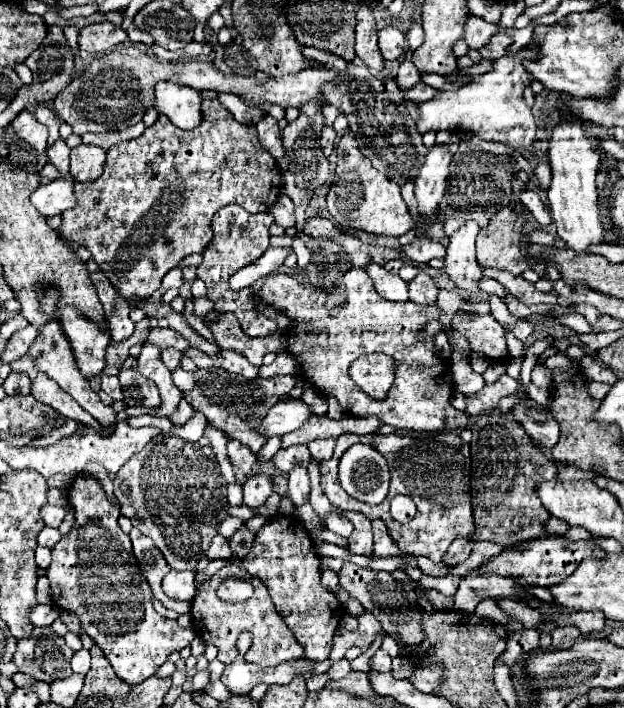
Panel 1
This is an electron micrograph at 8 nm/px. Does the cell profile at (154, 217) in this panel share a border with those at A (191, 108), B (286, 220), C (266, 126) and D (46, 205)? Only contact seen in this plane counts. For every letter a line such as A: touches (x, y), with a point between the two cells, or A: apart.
A: touches (179, 127)
B: touches (275, 202)
C: touches (262, 146)
D: touches (75, 200)

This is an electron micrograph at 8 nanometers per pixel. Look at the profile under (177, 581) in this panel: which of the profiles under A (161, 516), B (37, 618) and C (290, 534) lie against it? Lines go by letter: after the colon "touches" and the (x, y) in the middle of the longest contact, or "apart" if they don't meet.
A: touches (184, 570)
B: apart
C: apart

